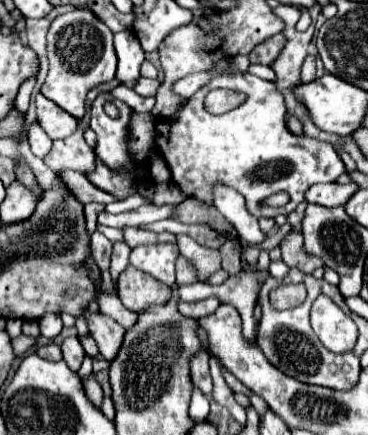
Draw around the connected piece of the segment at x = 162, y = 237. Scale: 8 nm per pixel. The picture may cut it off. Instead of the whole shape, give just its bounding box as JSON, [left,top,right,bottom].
[124,228,174,246]

